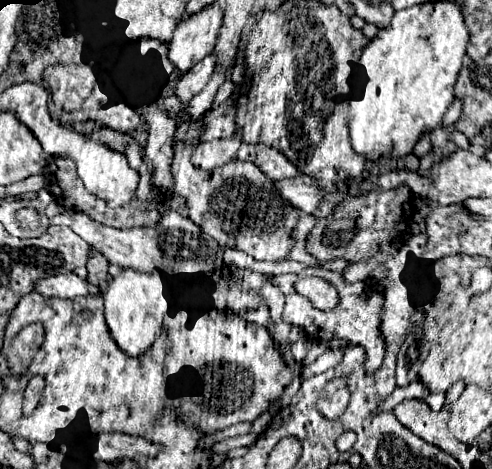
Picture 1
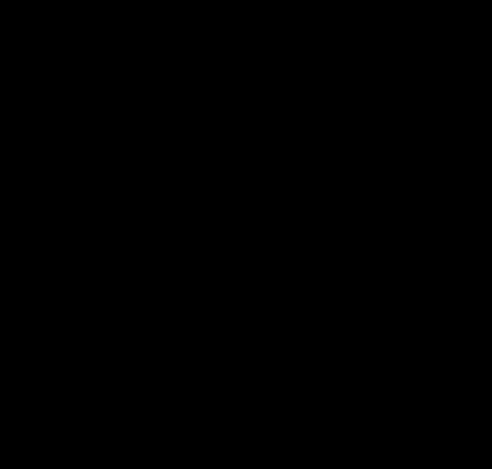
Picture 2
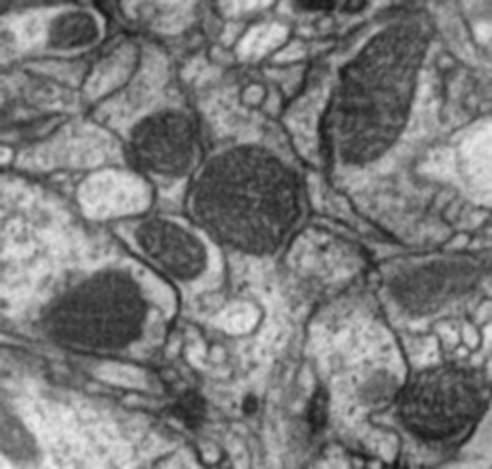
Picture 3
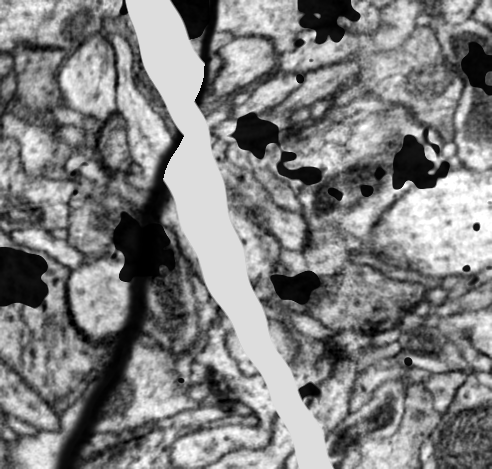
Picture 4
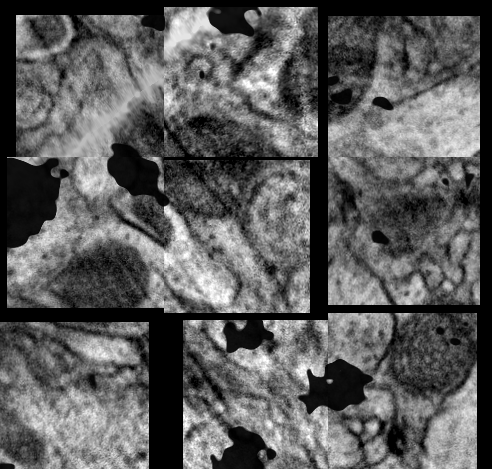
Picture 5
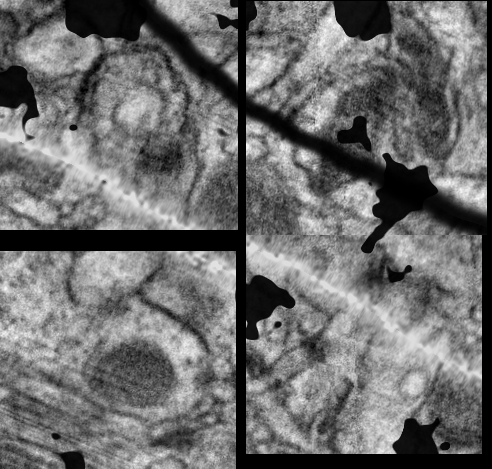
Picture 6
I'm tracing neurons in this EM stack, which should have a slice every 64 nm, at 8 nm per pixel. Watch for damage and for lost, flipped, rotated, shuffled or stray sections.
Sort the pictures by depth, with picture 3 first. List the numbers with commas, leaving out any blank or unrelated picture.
3, 5, 6, 1, 4

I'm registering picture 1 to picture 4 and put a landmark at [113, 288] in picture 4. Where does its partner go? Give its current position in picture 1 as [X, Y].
[133, 305]

